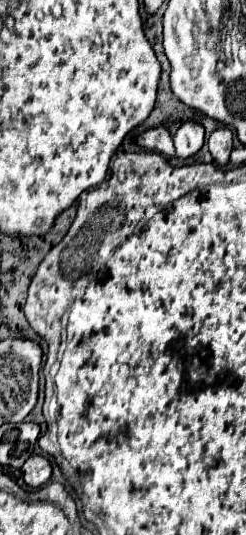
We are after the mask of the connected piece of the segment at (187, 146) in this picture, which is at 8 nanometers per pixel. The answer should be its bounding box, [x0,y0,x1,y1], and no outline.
[175,122,205,160]

